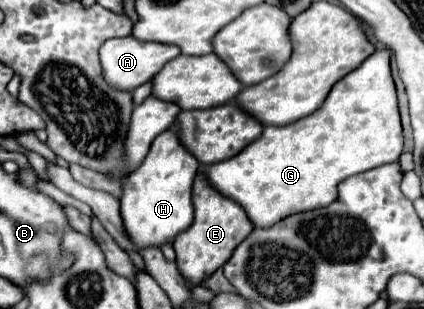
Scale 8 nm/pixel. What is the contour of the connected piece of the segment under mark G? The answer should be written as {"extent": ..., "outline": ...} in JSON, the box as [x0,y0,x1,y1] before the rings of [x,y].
{"extent":[198,50,402,228],"outline":[[[378,50],[332,86],[322,108],[288,126],[266,126],[262,136],[242,152],[218,164],[200,166],[198,172],[216,192],[240,204],[258,228],[272,226],[288,214],[332,204],[338,182],[396,162],[400,154],[402,126],[390,76],[390,52]]]}

